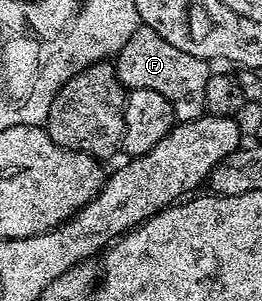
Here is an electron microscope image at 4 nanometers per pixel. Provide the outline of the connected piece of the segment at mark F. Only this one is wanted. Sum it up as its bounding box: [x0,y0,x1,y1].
[116,25,212,123]

